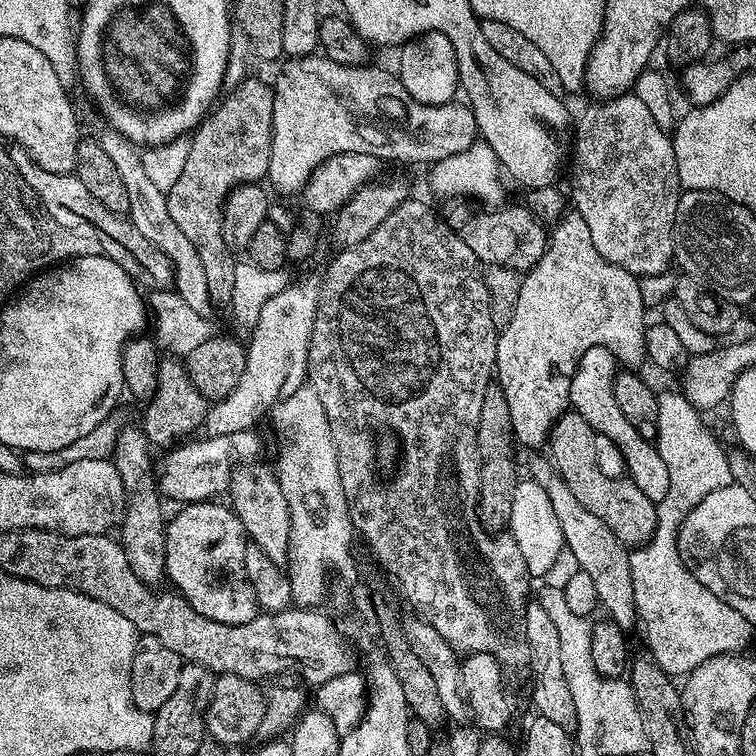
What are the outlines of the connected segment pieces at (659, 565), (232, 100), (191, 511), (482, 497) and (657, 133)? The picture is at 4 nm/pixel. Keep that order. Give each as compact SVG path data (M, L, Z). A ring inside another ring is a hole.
M679 391L660 392L657 395L658 404L658 426L656 427L655 446L658 454L662 454L662 462L670 470L670 491L666 493L666 498L656 506L656 529L647 544L633 547L628 554L630 562L630 578L634 586L634 606L638 617L639 627L644 627L644 640L648 643L647 655L656 661L667 676L673 678L687 677L688 673L693 672L702 662L727 657L729 654L740 654L744 647L752 640L754 625L734 606L726 606L722 598L717 598L715 594L710 594L694 574L682 562L678 554L676 545L676 535L690 510L706 498L714 490L722 486L733 483L728 452L726 448L716 441L716 436L704 425L705 418L702 412L697 409Z
M252 79L241 80L231 89L232 93L228 97L225 95L196 125L188 140L186 166L182 166L178 182L174 182L166 194L170 218L174 218L186 238L194 242L198 258L202 258L202 266L206 266L206 278L213 286L227 285L238 263L222 238L222 210L228 191L239 184L263 181L270 166L273 85L269 81L267 84L264 80Z
M215 499L199 500L197 504L186 504L179 509L180 513L176 517L167 521L164 530L164 575L170 581L171 587L175 589L179 595L186 598L186 602L190 602L190 606L194 606L194 610L198 614L202 614L206 618L210 618L214 622L222 622L223 624L241 624L242 622L250 622L258 614L258 605L254 598L254 586L250 586L250 578L246 574L246 546L250 543L242 522L236 517L231 507L224 506L219 508Z
M493 382L486 386L486 394L482 394L482 414L478 418L476 445L480 469L478 470L478 520L488 528L500 530L509 523L511 502L518 483L516 462L512 458L512 423L510 422L510 406L506 406L506 394L502 394L499 383ZM502 527L502 528L500 528Z
M634 92L593 103L577 117L570 152L570 194L573 209L585 219L590 238L602 258L620 266L637 278L660 274L668 270L664 265L664 250L644 252L644 168L670 166L675 148L671 135L658 126L646 102Z

